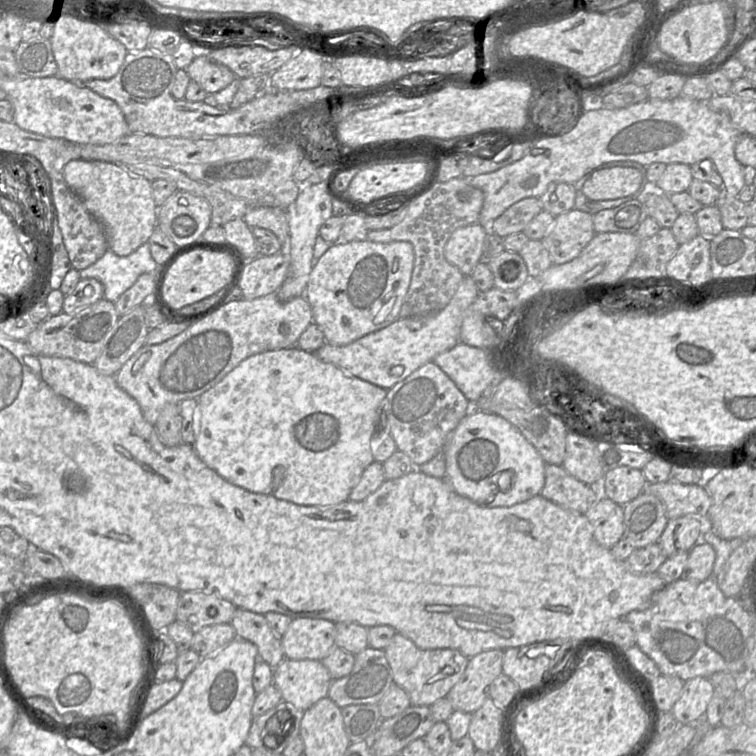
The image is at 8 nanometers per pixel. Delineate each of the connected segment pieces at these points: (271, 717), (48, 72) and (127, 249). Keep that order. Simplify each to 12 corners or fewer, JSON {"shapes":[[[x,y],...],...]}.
{"shapes":[[[282,700],[252,717],[246,745],[282,754],[303,713]],[[49,39],[21,41],[14,53],[23,75],[58,75]],[[78,159],[67,185],[128,256],[157,226],[151,182]]]}

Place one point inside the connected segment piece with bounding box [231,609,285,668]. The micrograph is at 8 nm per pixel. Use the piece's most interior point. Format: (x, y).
(249, 626)

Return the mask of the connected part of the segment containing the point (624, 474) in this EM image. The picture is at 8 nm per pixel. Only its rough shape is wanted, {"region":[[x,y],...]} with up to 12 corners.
{"region":[[620,466],[604,474],[604,496],[621,506],[647,481],[639,469]]}

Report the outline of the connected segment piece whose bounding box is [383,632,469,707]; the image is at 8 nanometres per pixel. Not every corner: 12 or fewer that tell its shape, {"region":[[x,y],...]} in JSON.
{"region":[[398,632],[383,650],[412,706],[446,697],[469,660]]}

